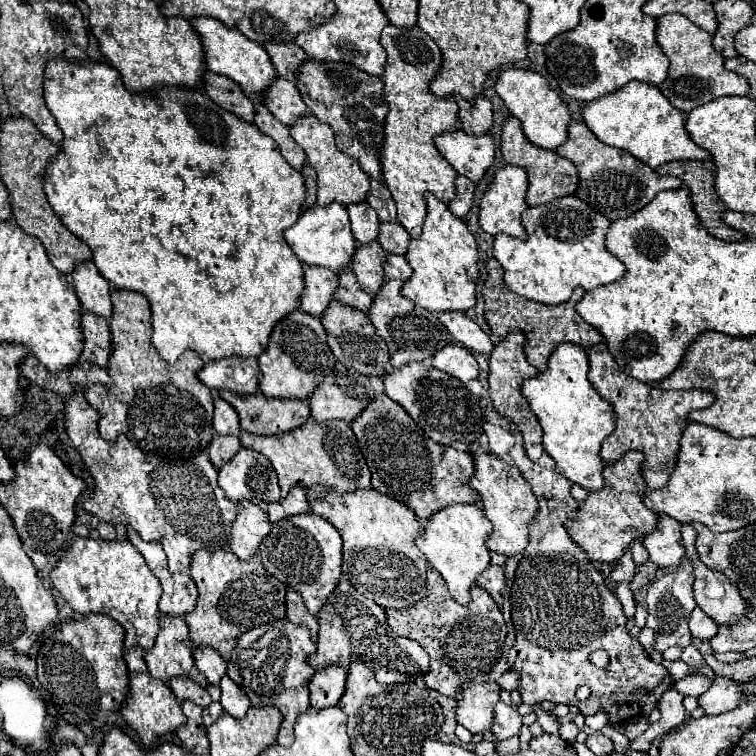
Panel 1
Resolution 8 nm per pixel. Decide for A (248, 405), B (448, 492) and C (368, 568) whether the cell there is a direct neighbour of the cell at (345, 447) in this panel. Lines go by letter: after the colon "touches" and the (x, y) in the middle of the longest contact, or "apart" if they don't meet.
A: touches (274, 435)
B: touches (362, 454)
C: touches (336, 490)

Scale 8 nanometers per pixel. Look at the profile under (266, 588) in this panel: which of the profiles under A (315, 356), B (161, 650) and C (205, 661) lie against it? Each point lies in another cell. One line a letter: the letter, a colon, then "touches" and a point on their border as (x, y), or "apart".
A: apart
B: touches (188, 631)
C: touches (213, 649)

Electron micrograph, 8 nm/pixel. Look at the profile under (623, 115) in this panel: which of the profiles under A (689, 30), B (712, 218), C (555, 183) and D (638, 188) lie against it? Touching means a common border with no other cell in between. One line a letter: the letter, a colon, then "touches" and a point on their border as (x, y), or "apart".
A: touches (670, 101)
B: touches (683, 159)
C: apart
D: touches (617, 147)

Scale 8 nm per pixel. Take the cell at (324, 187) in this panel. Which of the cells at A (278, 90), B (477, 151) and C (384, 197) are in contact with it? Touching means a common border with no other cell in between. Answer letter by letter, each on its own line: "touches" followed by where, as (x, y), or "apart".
A: touches (299, 119)
B: apart
C: touches (368, 190)

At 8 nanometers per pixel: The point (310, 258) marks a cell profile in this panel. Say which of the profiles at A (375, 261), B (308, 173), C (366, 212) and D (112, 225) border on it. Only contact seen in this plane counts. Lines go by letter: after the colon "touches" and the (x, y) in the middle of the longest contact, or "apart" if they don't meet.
A: touches (354, 256)
B: touches (309, 207)
C: touches (351, 225)
D: touches (288, 243)

